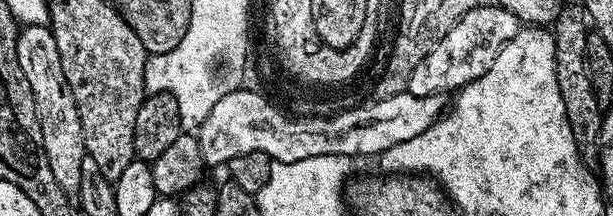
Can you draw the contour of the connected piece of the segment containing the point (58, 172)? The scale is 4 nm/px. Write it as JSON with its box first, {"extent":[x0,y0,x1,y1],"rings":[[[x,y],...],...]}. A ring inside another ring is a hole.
{"extent":[16,25,88,195],"rings":[[[23,25],[18,31],[16,56],[32,88],[48,168],[52,168],[52,176],[56,176],[60,188],[64,188],[66,194],[77,195],[82,189],[82,162],[88,155],[80,112],[76,108],[72,88],[68,88],[68,80],[64,80],[64,68],[60,68],[60,52],[56,52],[56,40],[49,25]]]}

